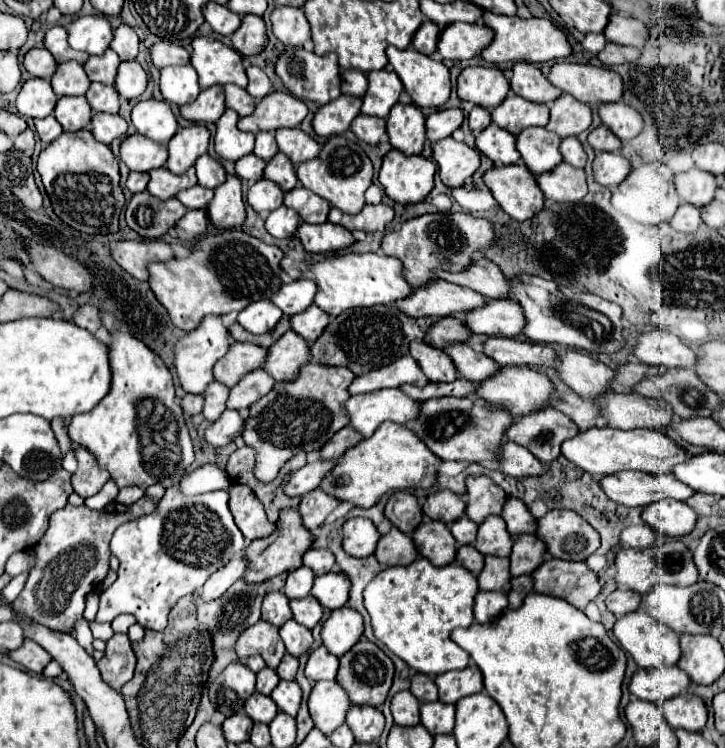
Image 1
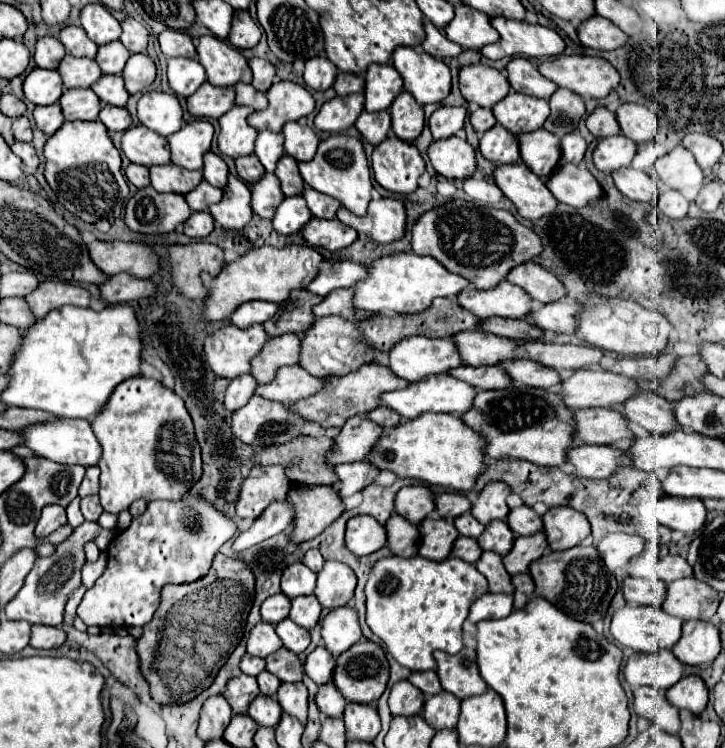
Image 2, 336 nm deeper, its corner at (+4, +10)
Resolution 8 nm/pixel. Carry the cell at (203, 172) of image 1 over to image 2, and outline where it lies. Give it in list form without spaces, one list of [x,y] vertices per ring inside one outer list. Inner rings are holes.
[[[213,152],[205,154],[205,168],[203,168],[203,178],[217,188],[225,188],[227,184],[227,164]]]

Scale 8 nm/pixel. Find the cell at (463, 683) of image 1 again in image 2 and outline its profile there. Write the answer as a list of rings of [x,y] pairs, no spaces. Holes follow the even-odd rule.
[[[463,648],[457,654],[435,650],[433,656],[437,660],[437,674],[443,690],[455,694],[459,700],[483,694],[487,690],[487,684],[477,668],[475,648]]]

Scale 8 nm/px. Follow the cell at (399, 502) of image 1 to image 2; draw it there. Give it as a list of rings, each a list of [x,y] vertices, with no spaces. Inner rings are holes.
[[[405,486],[395,498],[395,512],[411,520],[411,524],[421,524],[429,512],[435,510],[433,494],[427,486]]]

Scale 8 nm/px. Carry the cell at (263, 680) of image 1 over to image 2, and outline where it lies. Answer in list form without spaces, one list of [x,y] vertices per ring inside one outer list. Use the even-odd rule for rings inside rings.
[[[267,670],[257,676],[257,682],[259,682],[261,694],[265,694],[265,696],[275,696],[277,694],[277,688],[281,686],[281,682],[271,672],[267,672]]]

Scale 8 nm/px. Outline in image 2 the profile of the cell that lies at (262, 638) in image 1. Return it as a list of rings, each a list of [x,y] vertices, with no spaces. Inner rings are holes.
[[[259,622],[247,640],[247,652],[251,656],[259,656],[259,658],[267,658],[269,654],[277,652],[281,648],[281,638],[275,634],[275,626],[267,624],[267,622]]]

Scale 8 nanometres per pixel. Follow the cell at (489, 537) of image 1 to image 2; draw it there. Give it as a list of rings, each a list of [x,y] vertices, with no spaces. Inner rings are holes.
[[[495,520],[491,526],[485,528],[485,532],[477,538],[479,546],[483,550],[495,550],[499,552],[501,556],[507,556],[513,548],[513,540],[515,540],[515,534],[513,530],[507,526],[507,522],[503,520]]]

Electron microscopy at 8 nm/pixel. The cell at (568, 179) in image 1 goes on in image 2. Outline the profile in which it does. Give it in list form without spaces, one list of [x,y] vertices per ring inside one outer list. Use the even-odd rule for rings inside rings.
[[[561,162],[557,166],[557,170],[547,180],[547,188],[561,204],[573,208],[583,208],[599,200],[603,194],[599,182],[583,164],[575,166],[567,162]]]

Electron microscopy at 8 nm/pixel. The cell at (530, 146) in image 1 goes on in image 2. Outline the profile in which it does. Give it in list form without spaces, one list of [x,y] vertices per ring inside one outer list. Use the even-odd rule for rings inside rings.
[[[539,128],[535,132],[519,134],[519,150],[521,160],[527,164],[543,182],[553,174],[561,152],[559,152],[559,138],[551,136],[545,128]]]

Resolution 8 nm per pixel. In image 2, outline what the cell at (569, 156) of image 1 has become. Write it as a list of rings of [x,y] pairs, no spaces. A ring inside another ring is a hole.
[[[577,130],[561,138],[561,156],[563,156],[563,160],[567,160],[571,164],[579,164],[583,160],[585,148],[587,148],[587,142],[583,140],[583,136]]]

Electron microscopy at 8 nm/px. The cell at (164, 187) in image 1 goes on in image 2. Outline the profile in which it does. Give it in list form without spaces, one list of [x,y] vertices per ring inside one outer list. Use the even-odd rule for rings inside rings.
[[[173,162],[165,166],[153,166],[151,168],[151,186],[157,192],[175,192],[175,194],[187,194],[191,192],[199,182],[203,180],[201,172],[191,172],[185,168],[175,166]]]

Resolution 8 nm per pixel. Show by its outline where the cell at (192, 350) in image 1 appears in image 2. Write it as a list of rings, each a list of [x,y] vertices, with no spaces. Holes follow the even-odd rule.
[[[233,324],[223,326],[205,340],[205,354],[211,370],[221,378],[235,378],[251,372],[251,360],[267,342],[263,324],[253,324],[247,330]]]

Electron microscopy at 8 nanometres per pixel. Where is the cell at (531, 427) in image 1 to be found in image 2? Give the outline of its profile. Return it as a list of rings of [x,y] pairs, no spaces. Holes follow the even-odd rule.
[[[587,408],[575,410],[577,442],[585,444],[617,444],[633,440],[633,432],[627,428],[621,412],[611,408]]]

